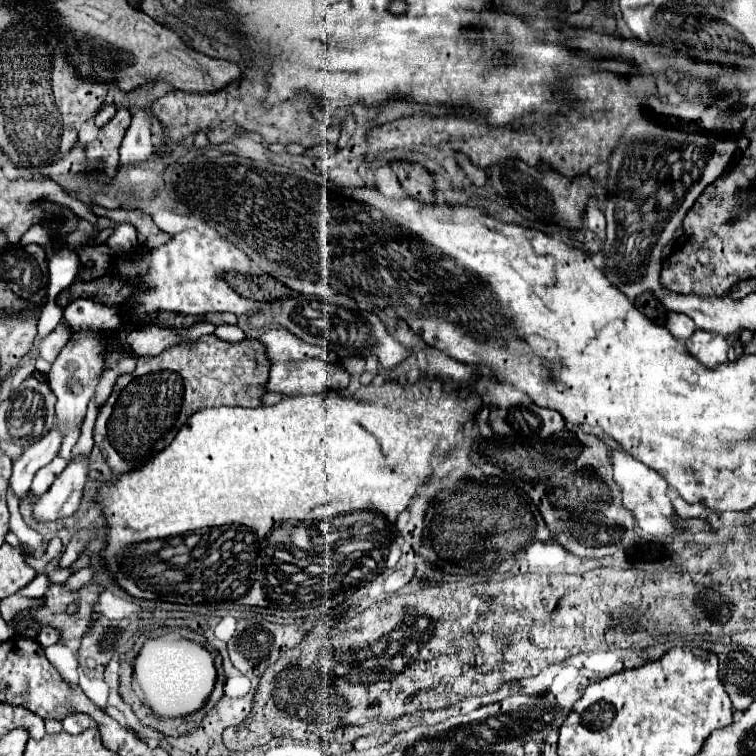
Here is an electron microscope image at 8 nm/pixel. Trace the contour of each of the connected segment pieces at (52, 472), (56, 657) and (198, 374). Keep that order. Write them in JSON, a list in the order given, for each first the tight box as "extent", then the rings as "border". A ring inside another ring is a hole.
[{"extent":[31,457,67,497],"border":[[[55,457],[49,465],[45,465],[43,469],[39,469],[37,471],[37,475],[35,475],[35,479],[33,479],[33,485],[31,485],[31,491],[39,497],[39,495],[43,495],[49,487],[51,487],[51,483],[55,481],[55,477],[67,467],[67,459],[63,459],[63,457]]]},{"extent":[45,643,79,685],"border":[[[63,643],[51,645],[51,647],[45,649],[45,655],[51,661],[51,665],[63,675],[65,681],[77,685],[77,667],[79,667],[79,663],[77,663],[75,653],[67,645],[63,645]]]},{"extent":[93,335,271,475],"border":[[[207,335],[193,343],[171,345],[155,357],[137,357],[135,363],[137,367],[133,373],[117,377],[111,397],[99,409],[99,417],[93,429],[93,439],[101,447],[105,461],[113,469],[113,475],[121,475],[135,467],[141,467],[145,459],[151,459],[153,455],[163,451],[163,447],[167,447],[175,439],[183,423],[187,423],[187,419],[199,409],[215,405],[261,407],[263,395],[267,393],[267,379],[271,367],[267,349],[261,341],[243,339],[239,343],[229,343],[221,341],[217,335]]]}]

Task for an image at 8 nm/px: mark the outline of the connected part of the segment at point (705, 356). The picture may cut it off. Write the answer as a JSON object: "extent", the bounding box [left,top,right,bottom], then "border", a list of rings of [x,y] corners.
{"extent":[685,331,727,367],"border":[[[695,331],[685,341],[685,347],[705,367],[719,367],[721,363],[727,363],[727,339],[723,339],[721,335]]]}

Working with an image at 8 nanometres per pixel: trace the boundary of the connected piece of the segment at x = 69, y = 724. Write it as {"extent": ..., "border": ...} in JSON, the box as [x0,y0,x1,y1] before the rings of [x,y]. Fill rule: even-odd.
{"extent":[63,715,93,735],"border":[[[69,715],[67,719],[63,719],[63,729],[71,735],[79,735],[85,729],[89,729],[93,725],[93,721],[89,719],[89,715]]]}

